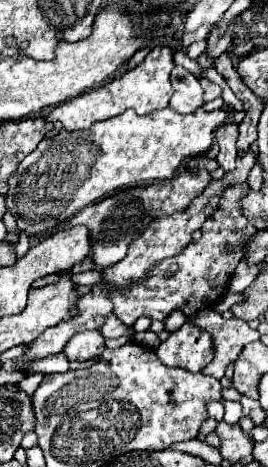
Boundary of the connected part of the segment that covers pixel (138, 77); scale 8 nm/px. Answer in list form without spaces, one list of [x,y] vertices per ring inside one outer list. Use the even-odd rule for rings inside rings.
[[[156,46],[154,50],[148,52],[148,56],[134,68],[128,70],[126,74],[122,74],[120,78],[114,78],[112,82],[94,88],[86,94],[80,94],[78,98],[56,106],[46,122],[62,122],[62,126],[66,130],[88,130],[94,122],[98,120],[108,120],[114,118],[118,114],[122,114],[124,110],[132,108],[138,114],[150,114],[154,110],[162,110],[168,106],[168,100],[172,96],[172,86],[170,86],[170,72],[174,68],[174,60],[172,60],[172,48],[170,46]]]

